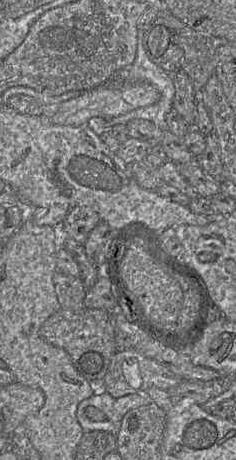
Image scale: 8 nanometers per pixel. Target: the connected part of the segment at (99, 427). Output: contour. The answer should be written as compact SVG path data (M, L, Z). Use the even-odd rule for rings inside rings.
M108 392L100 395L93 394L79 403L76 418L83 432L104 431L117 436L122 418L129 410L152 402L152 399L143 393L129 394L119 398L112 397ZM90 406L101 410L106 415L106 420L93 422L88 419L85 415L85 409Z

